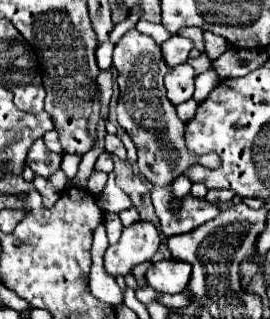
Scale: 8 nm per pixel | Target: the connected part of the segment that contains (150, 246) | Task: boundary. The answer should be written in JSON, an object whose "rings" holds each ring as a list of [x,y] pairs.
{"rings":[[[138,220],[122,230],[120,240],[106,250],[104,266],[112,276],[126,276],[134,266],[150,262],[160,246],[158,230],[152,222]]]}

